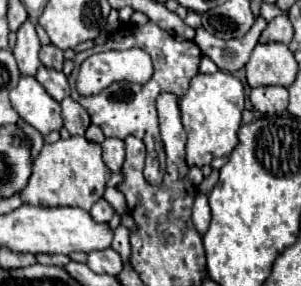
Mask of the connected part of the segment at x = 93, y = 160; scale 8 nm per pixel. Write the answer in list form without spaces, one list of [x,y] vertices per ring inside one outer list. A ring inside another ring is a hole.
[[[79,135],[59,139],[57,143],[45,145],[33,161],[33,173],[27,187],[21,191],[21,201],[39,207],[81,207],[89,211],[103,197],[109,177],[111,173],[101,159],[101,145]]]

